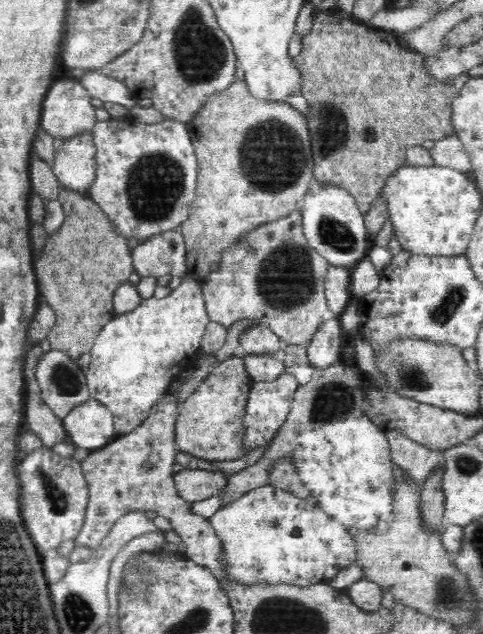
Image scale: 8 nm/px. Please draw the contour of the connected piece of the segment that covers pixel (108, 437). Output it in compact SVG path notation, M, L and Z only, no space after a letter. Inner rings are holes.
M92 398L66 415L63 426L76 448L90 451L100 450L116 437L113 415Z

